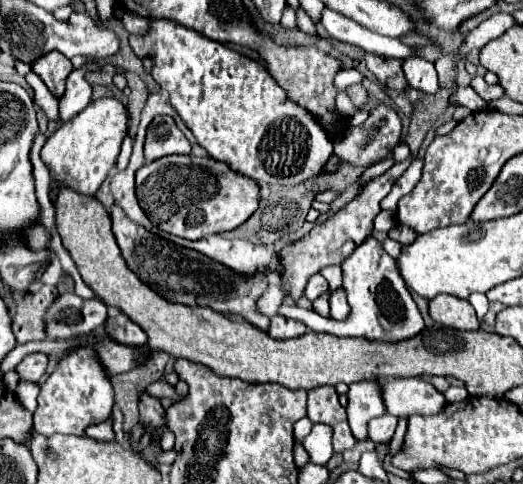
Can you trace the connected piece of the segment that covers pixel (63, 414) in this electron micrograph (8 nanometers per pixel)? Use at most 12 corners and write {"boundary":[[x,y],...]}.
{"boundary":[[95,348],[59,358],[41,384],[37,434],[85,436],[111,418]]}

